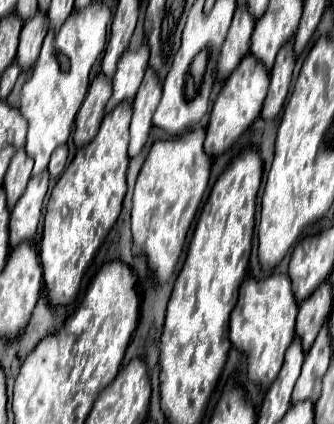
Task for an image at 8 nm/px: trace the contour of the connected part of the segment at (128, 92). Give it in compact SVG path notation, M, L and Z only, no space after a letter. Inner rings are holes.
M142 44L138 50L126 50L118 62L118 70L114 74L114 92L108 100L106 112L114 110L124 100L134 100L136 90L142 82L144 70L148 66L148 44Z

